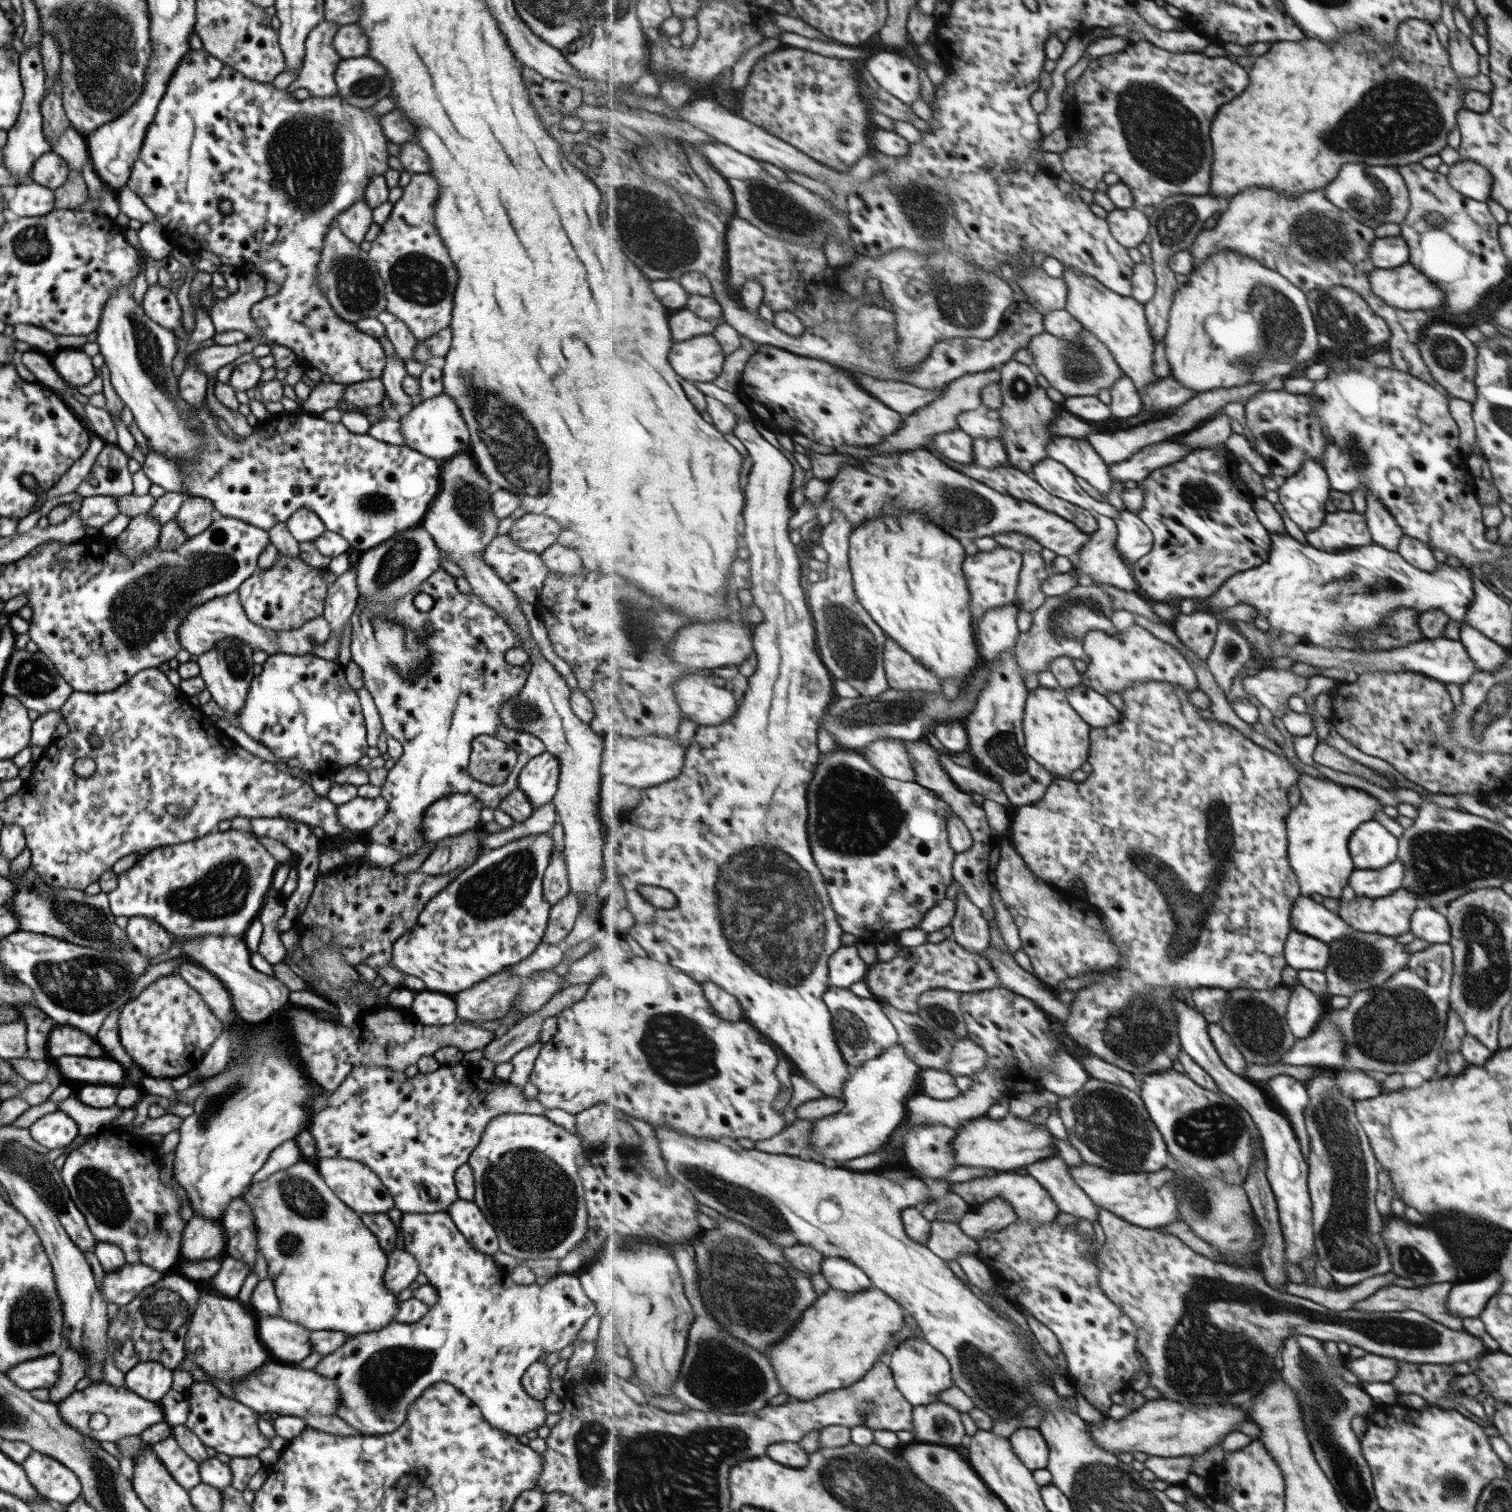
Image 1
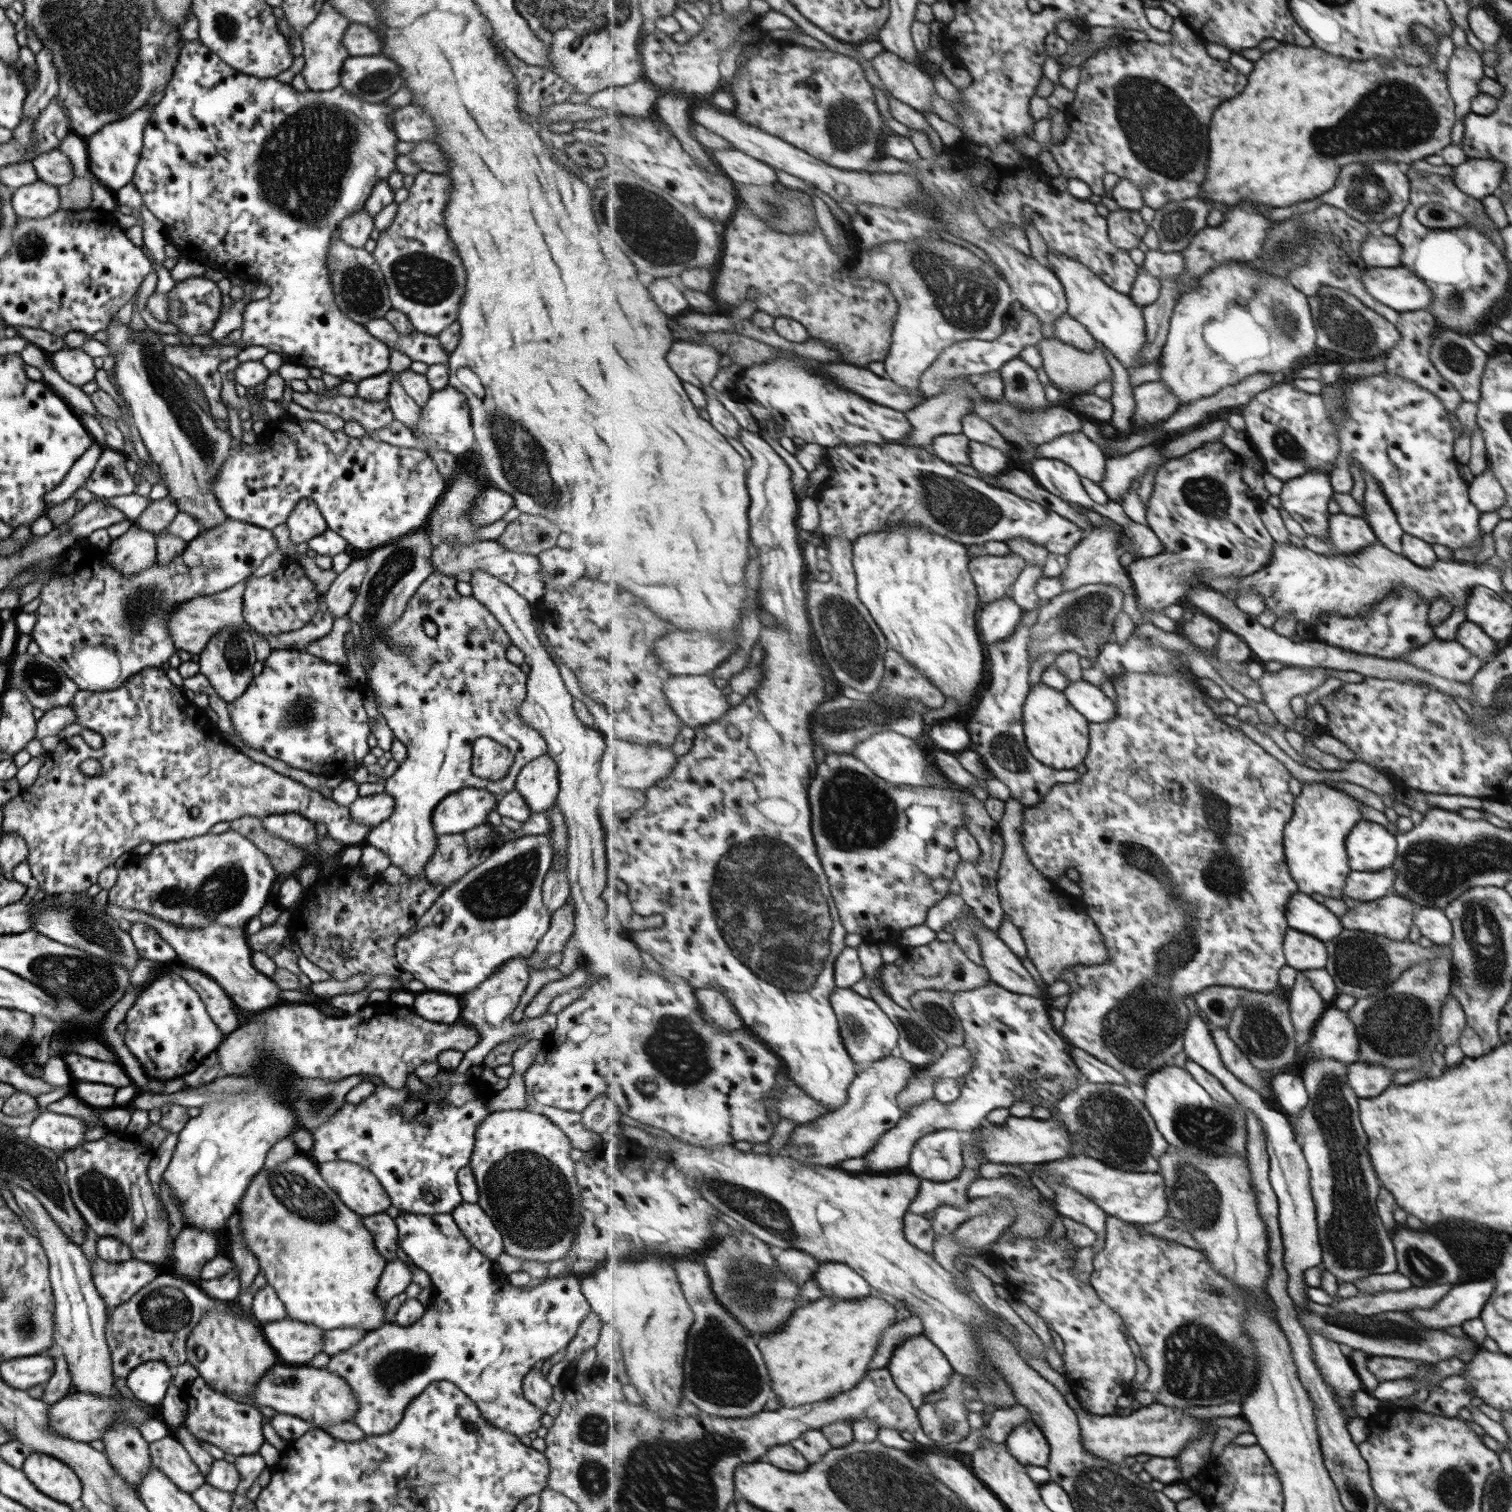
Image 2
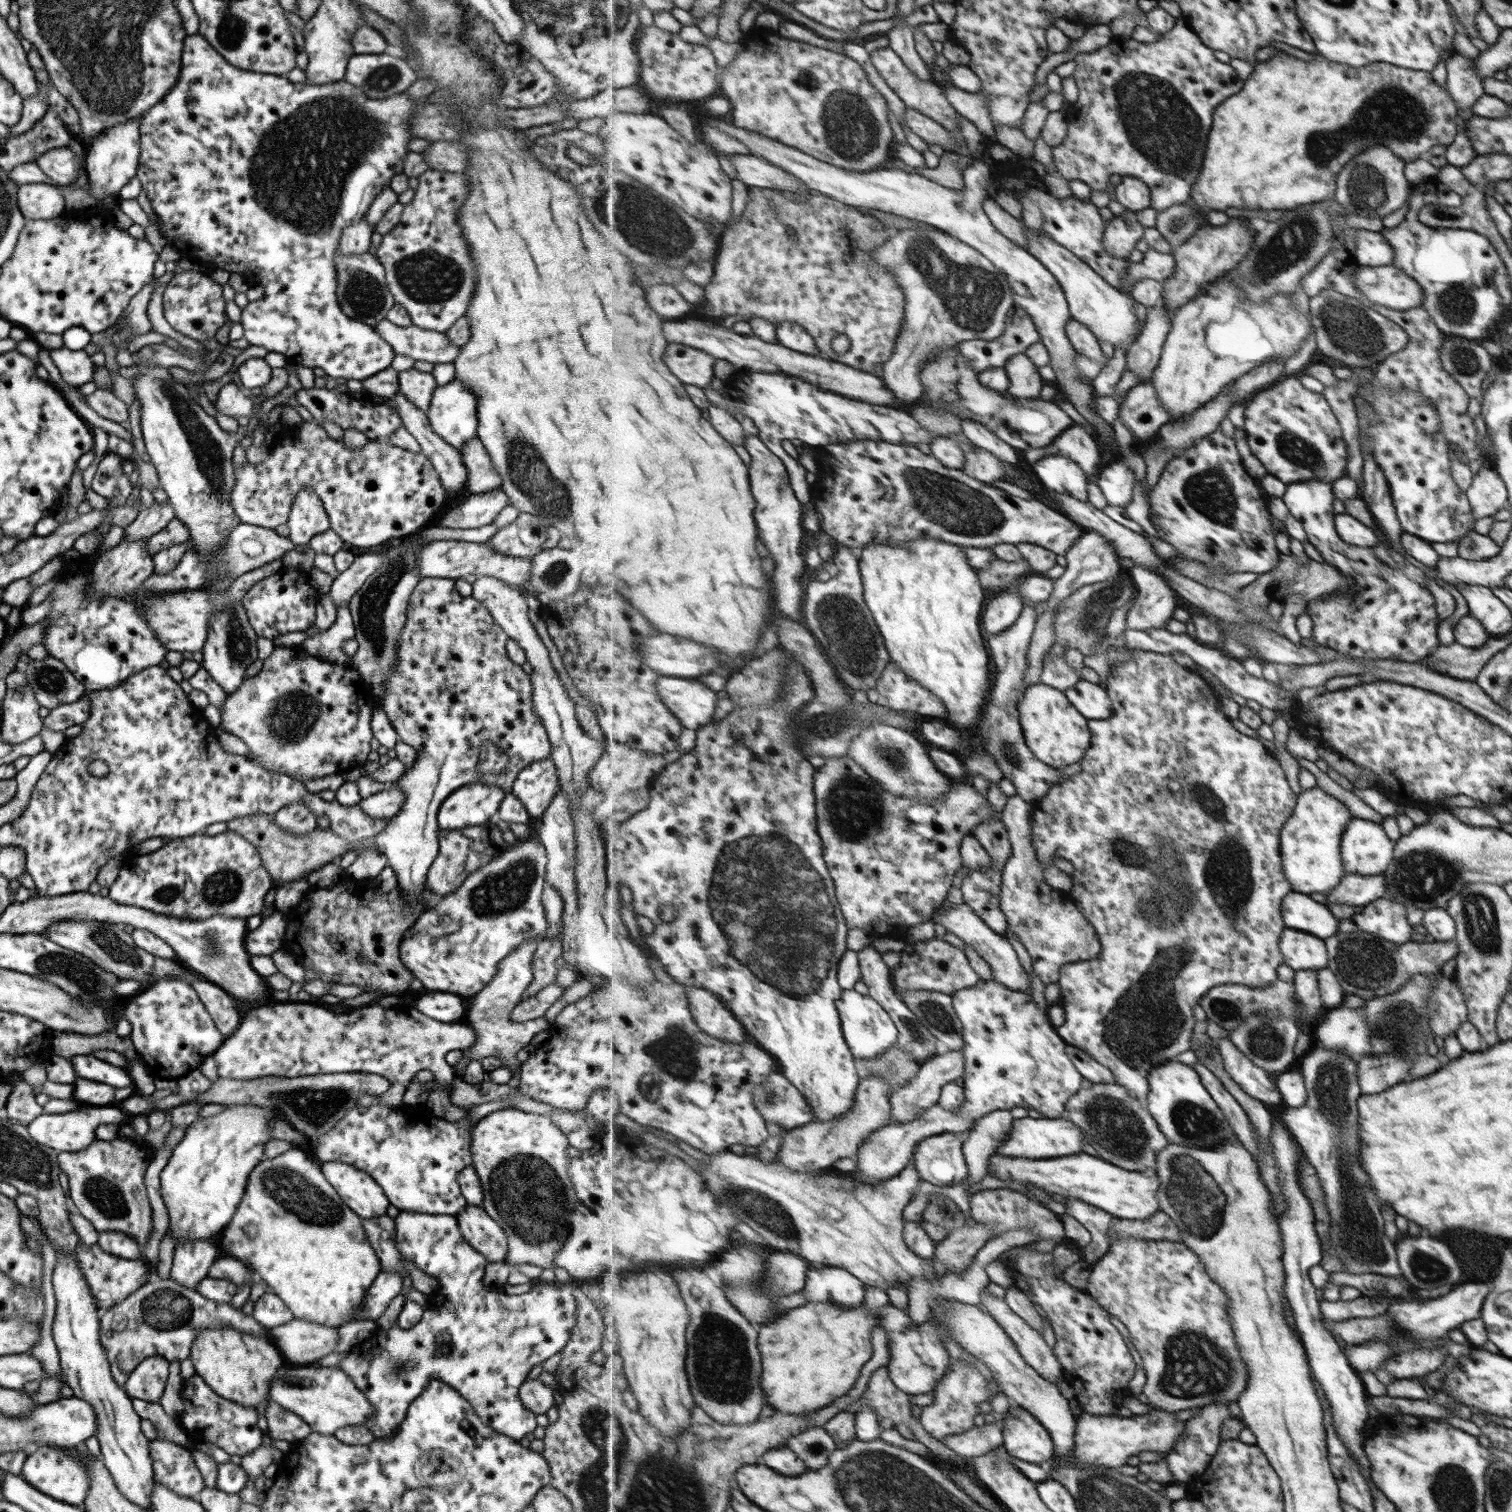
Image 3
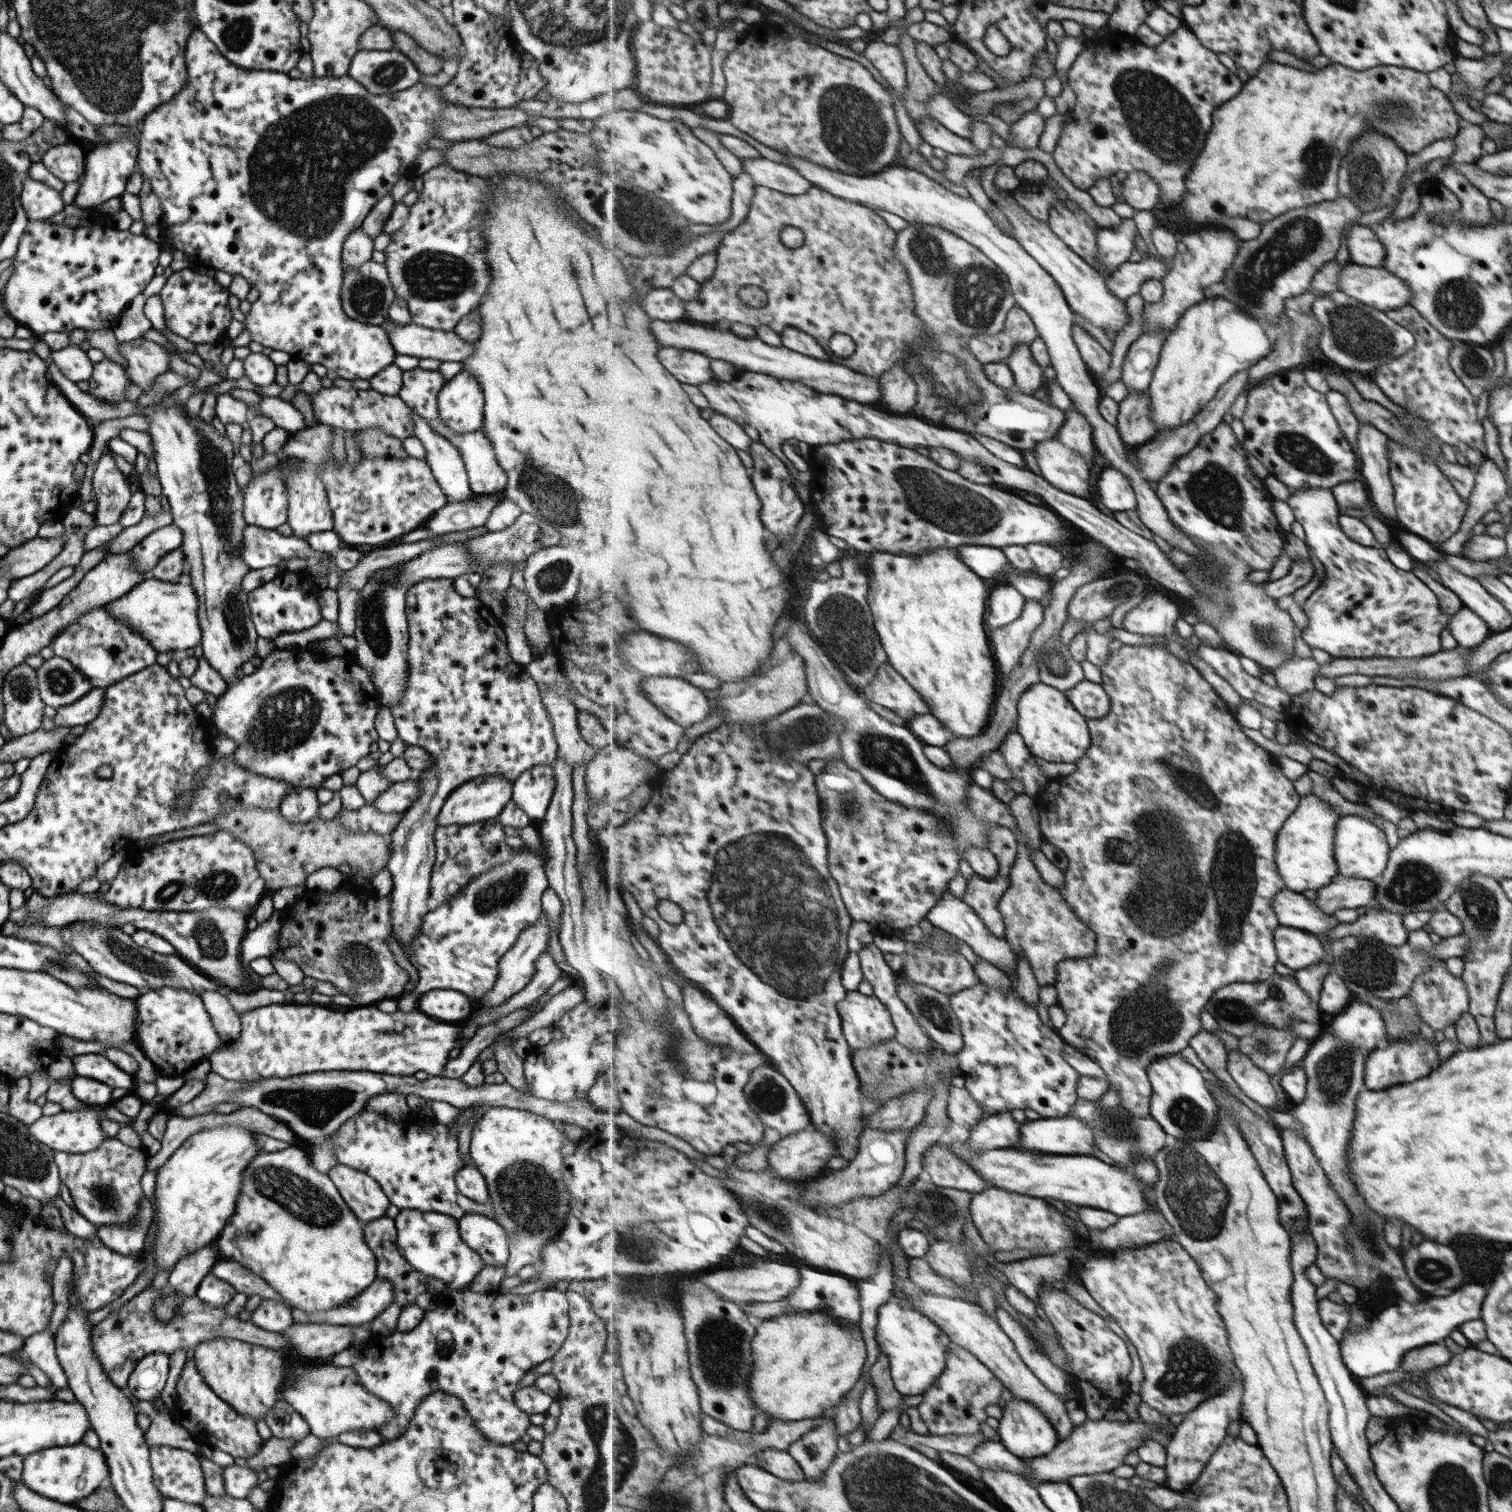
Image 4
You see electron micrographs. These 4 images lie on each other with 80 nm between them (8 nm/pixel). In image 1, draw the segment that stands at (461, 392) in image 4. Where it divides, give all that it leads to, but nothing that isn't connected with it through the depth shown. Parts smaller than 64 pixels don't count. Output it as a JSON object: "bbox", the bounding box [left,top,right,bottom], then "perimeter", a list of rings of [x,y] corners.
{"bbox":[398,393,469,460],"perimeter":[[[440,393],[420,402],[411,407],[411,411],[398,421],[403,445],[423,454],[423,457],[447,460],[469,448],[469,434],[467,434],[463,417],[457,410],[453,398],[449,398],[447,394]]]}

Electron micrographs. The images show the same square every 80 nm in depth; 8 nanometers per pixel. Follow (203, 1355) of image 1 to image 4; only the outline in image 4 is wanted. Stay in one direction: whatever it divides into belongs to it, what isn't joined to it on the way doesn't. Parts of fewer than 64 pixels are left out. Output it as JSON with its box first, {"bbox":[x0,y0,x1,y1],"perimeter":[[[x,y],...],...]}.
{"bbox":[193,1338,284,1419],"perimeter":[[[214,1338],[200,1342],[193,1352],[195,1370],[207,1387],[237,1415],[265,1419],[269,1409],[277,1402],[277,1389],[283,1380],[284,1360],[271,1349],[247,1344],[234,1338]]]}

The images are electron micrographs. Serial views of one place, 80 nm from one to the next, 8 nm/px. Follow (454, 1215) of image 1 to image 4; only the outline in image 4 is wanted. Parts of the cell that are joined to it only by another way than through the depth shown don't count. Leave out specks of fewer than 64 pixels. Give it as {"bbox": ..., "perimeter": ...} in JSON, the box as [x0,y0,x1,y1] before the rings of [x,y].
{"bbox":[456,1214,509,1266],"perimeter":[[[466,1214],[456,1221],[460,1239],[479,1255],[484,1266],[506,1263],[509,1240],[499,1223],[482,1214]]]}

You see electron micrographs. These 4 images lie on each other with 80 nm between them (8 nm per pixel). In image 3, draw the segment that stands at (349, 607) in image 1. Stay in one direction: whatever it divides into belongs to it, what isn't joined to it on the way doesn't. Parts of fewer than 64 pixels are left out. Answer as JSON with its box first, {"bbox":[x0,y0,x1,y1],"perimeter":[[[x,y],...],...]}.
{"bbox":[329,553,384,608],"perimeter":[[[381,553],[362,554],[354,557],[353,562],[341,573],[333,576],[329,586],[330,597],[335,608],[348,604],[348,600],[359,590],[364,580],[379,568],[384,556]]]}

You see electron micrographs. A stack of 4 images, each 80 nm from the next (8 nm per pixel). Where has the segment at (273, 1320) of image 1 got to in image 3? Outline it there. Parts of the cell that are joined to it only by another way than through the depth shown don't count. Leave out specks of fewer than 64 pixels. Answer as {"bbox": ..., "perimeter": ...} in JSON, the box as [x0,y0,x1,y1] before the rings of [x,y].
{"bbox":[268,1320,339,1366],"perimeter":[[[291,1320],[268,1329],[271,1332],[271,1343],[285,1360],[293,1364],[306,1366],[323,1356],[334,1352],[339,1335],[337,1328],[319,1326],[303,1320]]]}

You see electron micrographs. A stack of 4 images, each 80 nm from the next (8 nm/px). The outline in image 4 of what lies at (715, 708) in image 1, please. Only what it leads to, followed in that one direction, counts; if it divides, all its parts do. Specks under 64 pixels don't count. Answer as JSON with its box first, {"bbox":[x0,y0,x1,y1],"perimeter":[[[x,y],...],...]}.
{"bbox":[642,677,712,726],"perimeter":[[[647,677],[642,690],[677,724],[693,726],[703,722],[712,710],[711,699],[703,689],[679,677]]]}

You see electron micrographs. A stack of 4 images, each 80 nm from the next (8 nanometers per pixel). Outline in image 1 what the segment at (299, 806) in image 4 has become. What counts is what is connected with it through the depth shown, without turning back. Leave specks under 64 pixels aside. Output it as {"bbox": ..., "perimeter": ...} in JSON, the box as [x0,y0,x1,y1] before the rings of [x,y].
{"bbox":[249,818,319,934],"perimeter":[[[249,818],[251,832],[257,837],[267,837],[281,842],[287,846],[289,850],[295,852],[297,860],[295,867],[297,868],[297,882],[295,891],[291,893],[286,900],[283,915],[277,919],[276,933],[281,934],[290,930],[293,927],[295,920],[304,912],[307,902],[310,898],[311,890],[315,885],[315,878],[319,875],[318,872],[318,856],[319,839],[313,835],[312,828],[302,822],[295,822],[291,819],[284,818]]]}

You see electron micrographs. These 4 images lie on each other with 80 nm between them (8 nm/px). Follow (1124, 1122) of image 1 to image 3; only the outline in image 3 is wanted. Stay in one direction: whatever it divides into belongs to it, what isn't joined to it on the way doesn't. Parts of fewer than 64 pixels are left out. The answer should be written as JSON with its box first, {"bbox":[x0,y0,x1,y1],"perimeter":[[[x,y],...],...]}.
{"bbox":[1063,1082,1171,1173],"perimeter":[[[1117,1082],[1111,1084],[1094,1083],[1092,1088],[1082,1088],[1067,1101],[1063,1117],[1076,1122],[1084,1130],[1087,1154],[1098,1154],[1099,1158],[1115,1163],[1125,1170],[1154,1173],[1158,1168],[1158,1155],[1171,1143],[1145,1102],[1131,1096],[1130,1091]]]}

